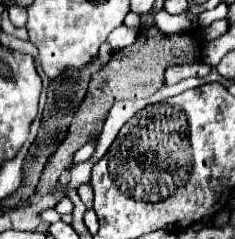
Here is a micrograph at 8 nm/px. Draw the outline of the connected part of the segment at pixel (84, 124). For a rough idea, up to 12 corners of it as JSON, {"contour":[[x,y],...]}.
{"contour":[[144,29],[92,75],[38,195],[96,139],[110,107],[154,95],[164,71],[200,61],[192,33]]}

